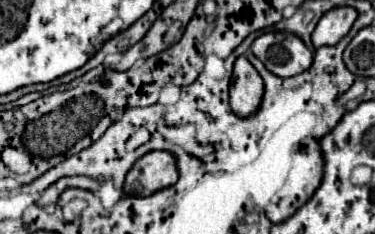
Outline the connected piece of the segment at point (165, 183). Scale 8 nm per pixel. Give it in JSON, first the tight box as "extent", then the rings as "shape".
{"extent":[124,151,178,197],"shape":[[[152,151],[140,157],[126,175],[124,195],[148,197],[160,189],[172,187],[178,181],[178,169],[174,155],[166,151]]]}

